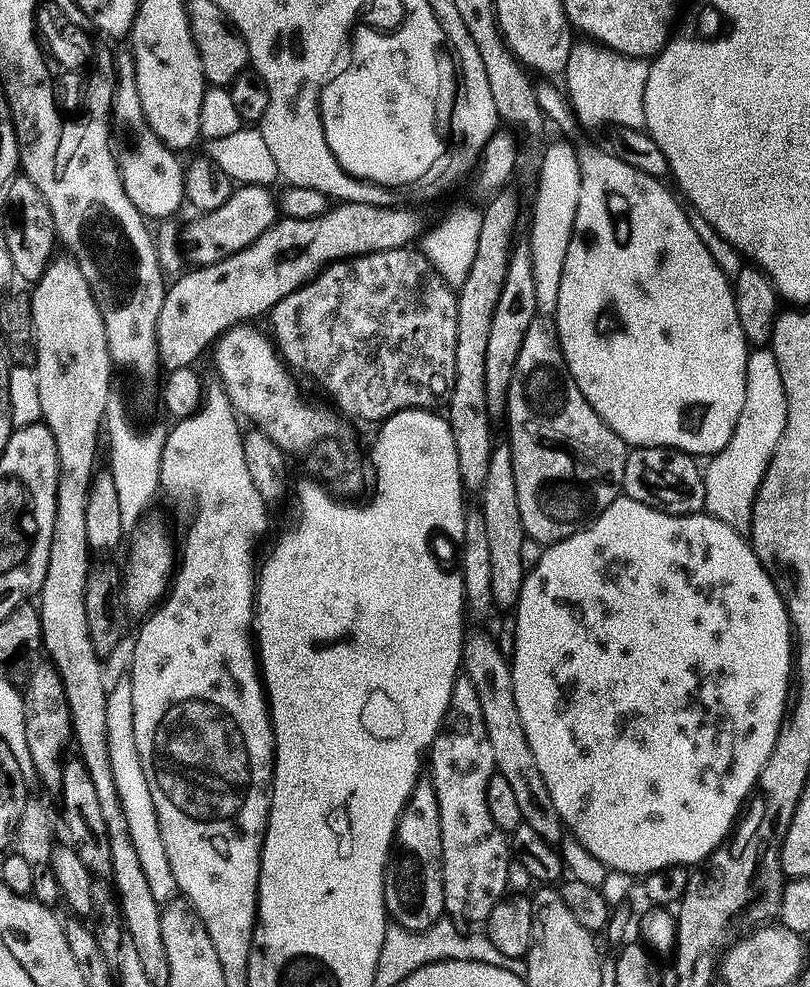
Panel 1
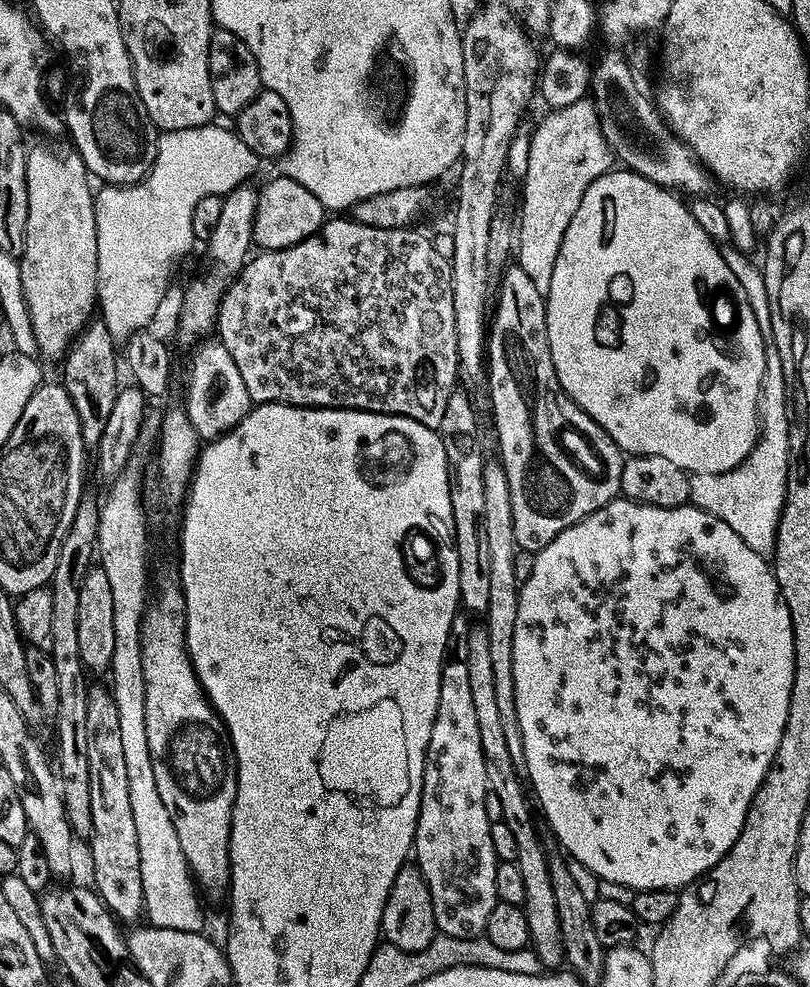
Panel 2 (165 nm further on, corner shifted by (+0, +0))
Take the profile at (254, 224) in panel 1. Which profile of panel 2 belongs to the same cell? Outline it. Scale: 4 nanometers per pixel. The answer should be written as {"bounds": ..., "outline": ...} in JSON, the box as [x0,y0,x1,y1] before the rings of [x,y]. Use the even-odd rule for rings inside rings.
{"bounds":[254,176,326,254],"outline":[[[277,176],[277,180],[272,180],[265,188],[259,189],[260,205],[256,215],[254,238],[257,249],[265,248],[268,252],[282,254],[302,242],[319,237],[326,223],[326,210],[310,190],[306,190],[288,176]]]}

